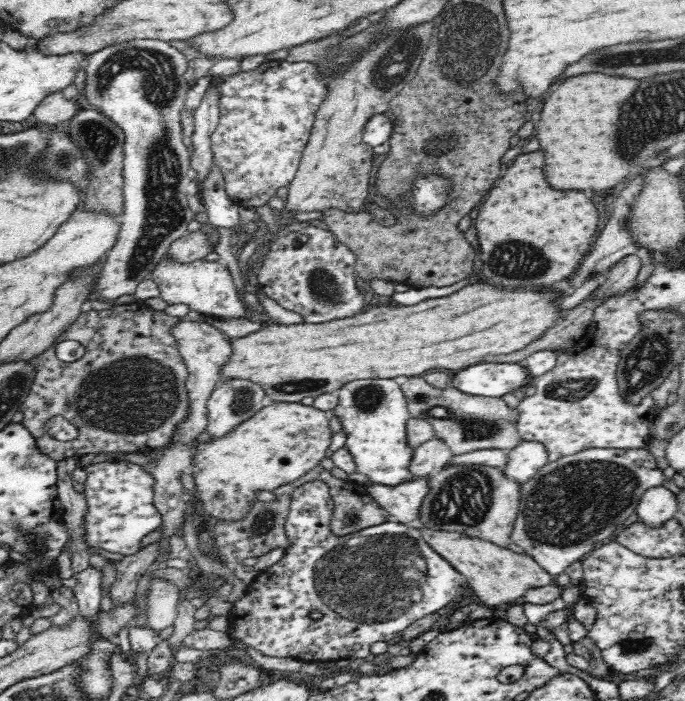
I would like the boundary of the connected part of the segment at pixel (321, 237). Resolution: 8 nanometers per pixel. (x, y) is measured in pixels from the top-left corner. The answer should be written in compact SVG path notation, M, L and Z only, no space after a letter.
M310 226L274 238L263 260L258 286L282 308L300 314L302 323L326 323L364 310L366 300L356 285L355 264L350 247L340 244L331 231Z

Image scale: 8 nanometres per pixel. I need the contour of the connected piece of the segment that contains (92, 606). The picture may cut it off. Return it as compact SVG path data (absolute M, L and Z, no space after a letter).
M90 566L86 570L64 579L63 584L72 588L75 600L78 601L80 613L91 619L100 608L100 576L98 571L93 571Z

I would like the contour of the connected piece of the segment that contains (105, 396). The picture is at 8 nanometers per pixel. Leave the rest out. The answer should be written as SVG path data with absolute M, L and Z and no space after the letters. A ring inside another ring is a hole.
M136 301L134 303L123 305L113 304L110 308L101 311L94 311L91 308L87 308L82 314L80 314L80 318L78 318L68 330L62 332L62 334L54 340L54 343L40 354L41 363L36 366L36 380L34 380L34 384L32 384L32 388L30 388L30 394L28 394L26 400L24 400L24 404L20 406L20 410L24 412L22 423L24 423L24 426L30 430L32 435L34 435L34 438L36 438L38 449L40 449L42 453L46 453L46 455L53 458L55 461L66 457L76 457L79 459L85 454L104 454L107 452L138 452L148 454L154 450L160 450L170 440L176 424L187 415L188 395L185 382L188 371L185 367L185 362L179 354L176 339L172 337L172 327L178 321L182 321L183 319L184 318L164 315L162 311L150 309L144 302L138 303ZM138 320L148 320L148 336L146 336L146 338L142 338L142 330L140 330L140 332L130 332L132 328L138 328ZM67 340L79 342L85 348L84 355L77 361L66 363L56 357L56 345ZM53 416L63 416L66 420L69 420L74 424L74 426L78 428L79 437L73 441L59 441L54 439L51 435L48 435L46 428L44 428L44 424L46 424L46 422L48 422Z

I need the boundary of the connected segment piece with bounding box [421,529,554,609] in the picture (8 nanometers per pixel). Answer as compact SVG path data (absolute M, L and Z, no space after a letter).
M422 529L421 533L428 546L463 576L464 585L472 588L472 592L489 608L493 609L500 604L519 603L530 588L550 585L554 578L531 556L516 553L489 540L470 538L458 532L432 532Z

